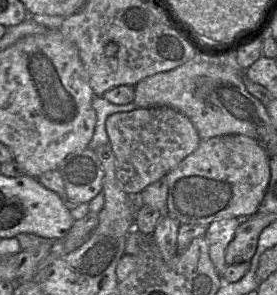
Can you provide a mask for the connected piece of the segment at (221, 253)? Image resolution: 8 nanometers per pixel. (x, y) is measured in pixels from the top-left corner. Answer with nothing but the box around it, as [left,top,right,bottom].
[204,218,238,277]

